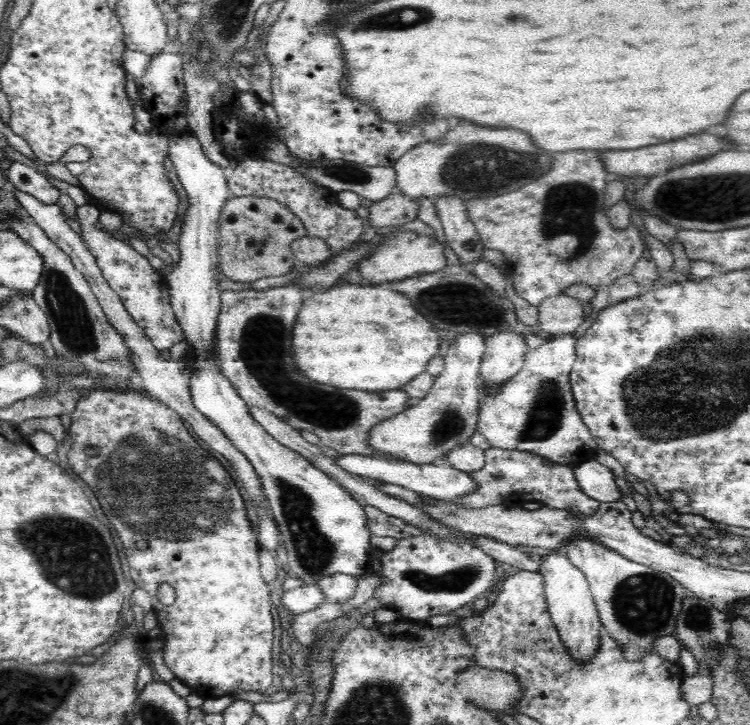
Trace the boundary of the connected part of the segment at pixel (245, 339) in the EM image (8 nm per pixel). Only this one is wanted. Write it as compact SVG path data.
M293 284L262 291L251 288L222 291L212 359L249 407L267 410L296 430L316 434L320 444L334 448L340 455L382 456L367 443L371 428L404 412L416 400L401 388L384 392L348 392L304 378L294 364L292 352L292 328L304 302L302 292L304 289Z

